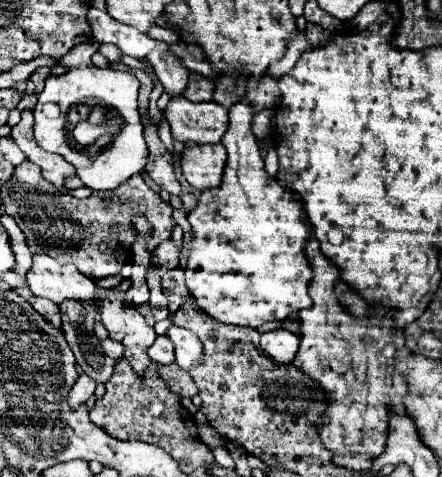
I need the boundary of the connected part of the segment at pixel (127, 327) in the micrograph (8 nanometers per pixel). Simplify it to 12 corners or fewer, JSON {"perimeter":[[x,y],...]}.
{"perimeter":[[99,289],[101,321],[143,375],[155,331],[123,291]]}

